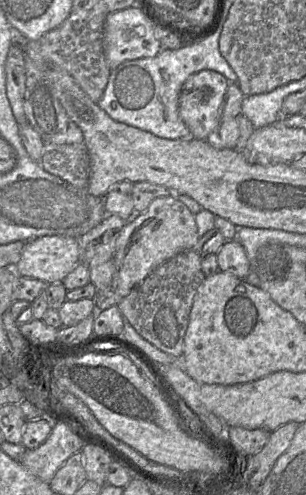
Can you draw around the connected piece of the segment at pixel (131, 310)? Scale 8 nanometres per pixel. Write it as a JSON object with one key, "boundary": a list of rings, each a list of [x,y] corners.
{"boundary":[[[194,250],[180,252],[154,269],[117,305],[122,316],[146,341],[180,359],[193,299],[205,279],[201,256]]]}

